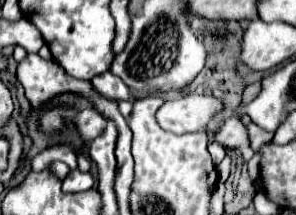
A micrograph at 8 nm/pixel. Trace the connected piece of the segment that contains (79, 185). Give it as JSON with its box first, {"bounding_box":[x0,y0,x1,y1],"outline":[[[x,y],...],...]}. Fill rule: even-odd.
{"bounding_box":[62,168,94,192],"outline":[[[78,168],[72,170],[64,180],[62,180],[62,190],[64,192],[82,192],[90,190],[94,186],[94,178],[90,172],[80,172]]]}

